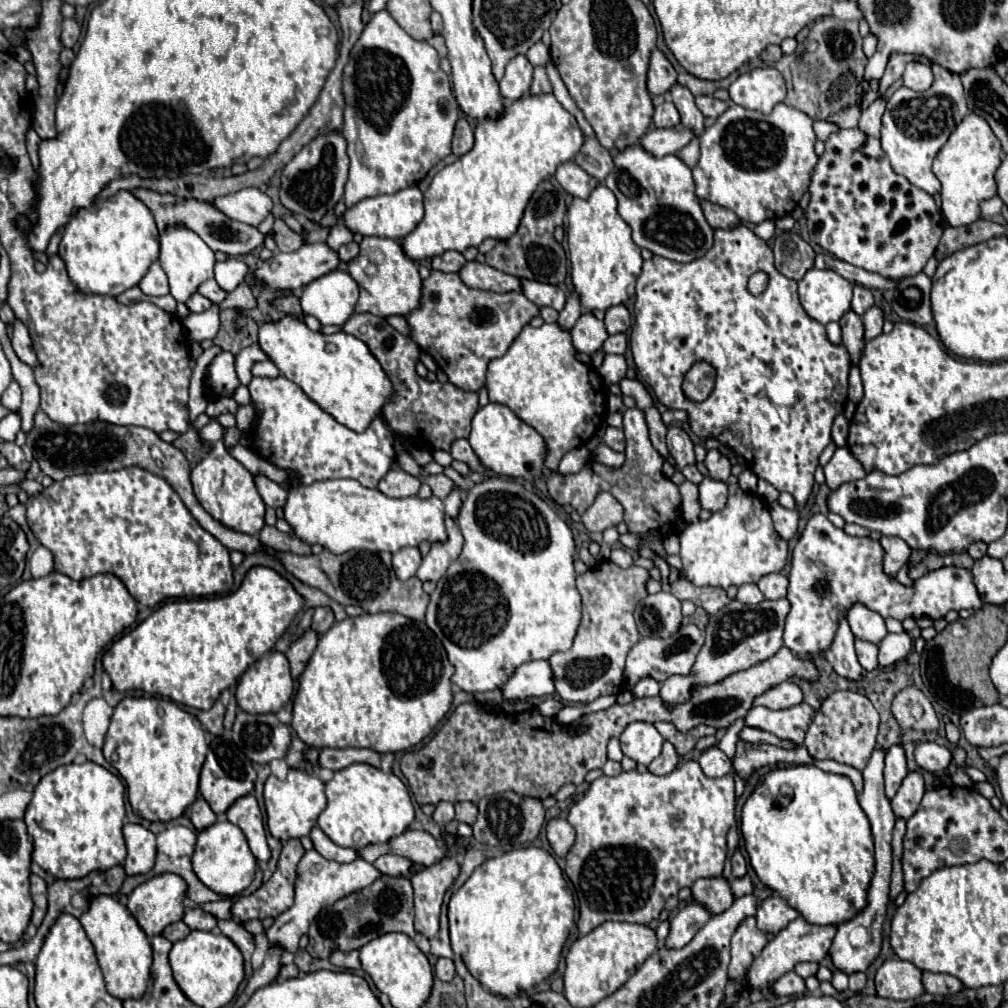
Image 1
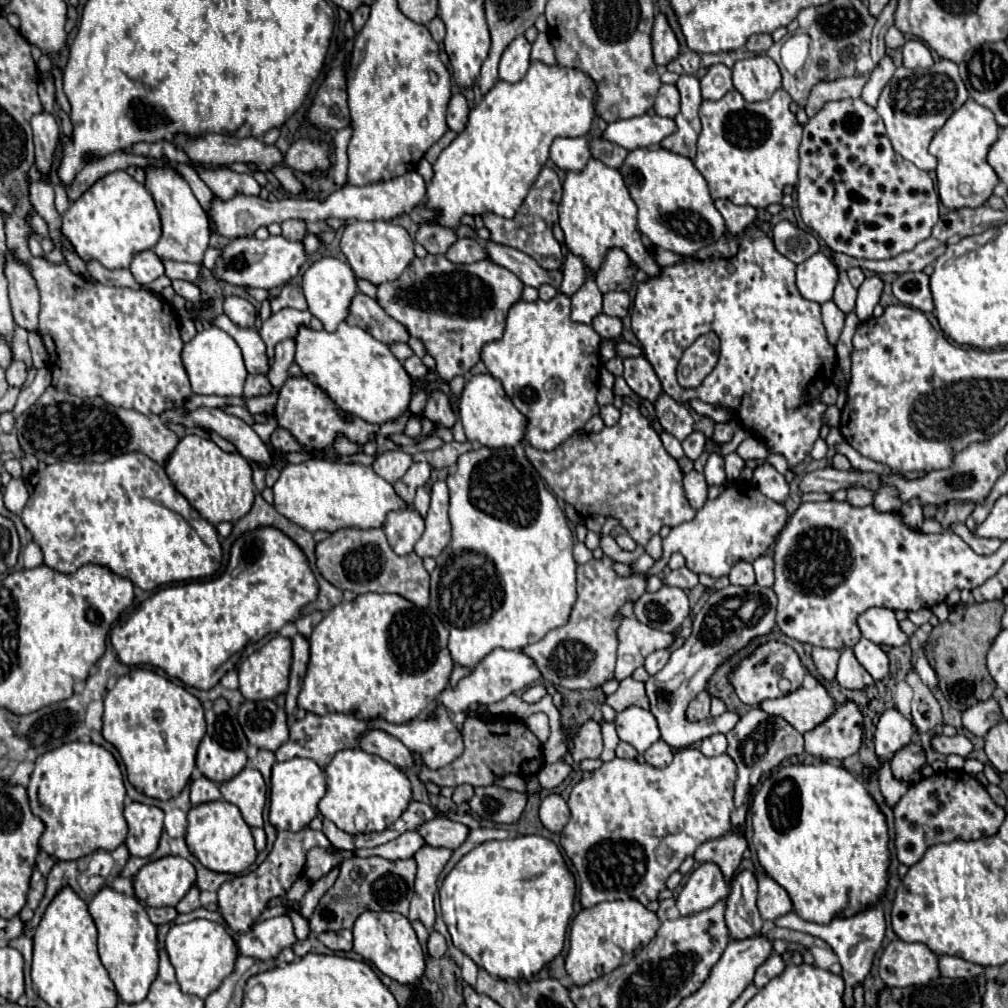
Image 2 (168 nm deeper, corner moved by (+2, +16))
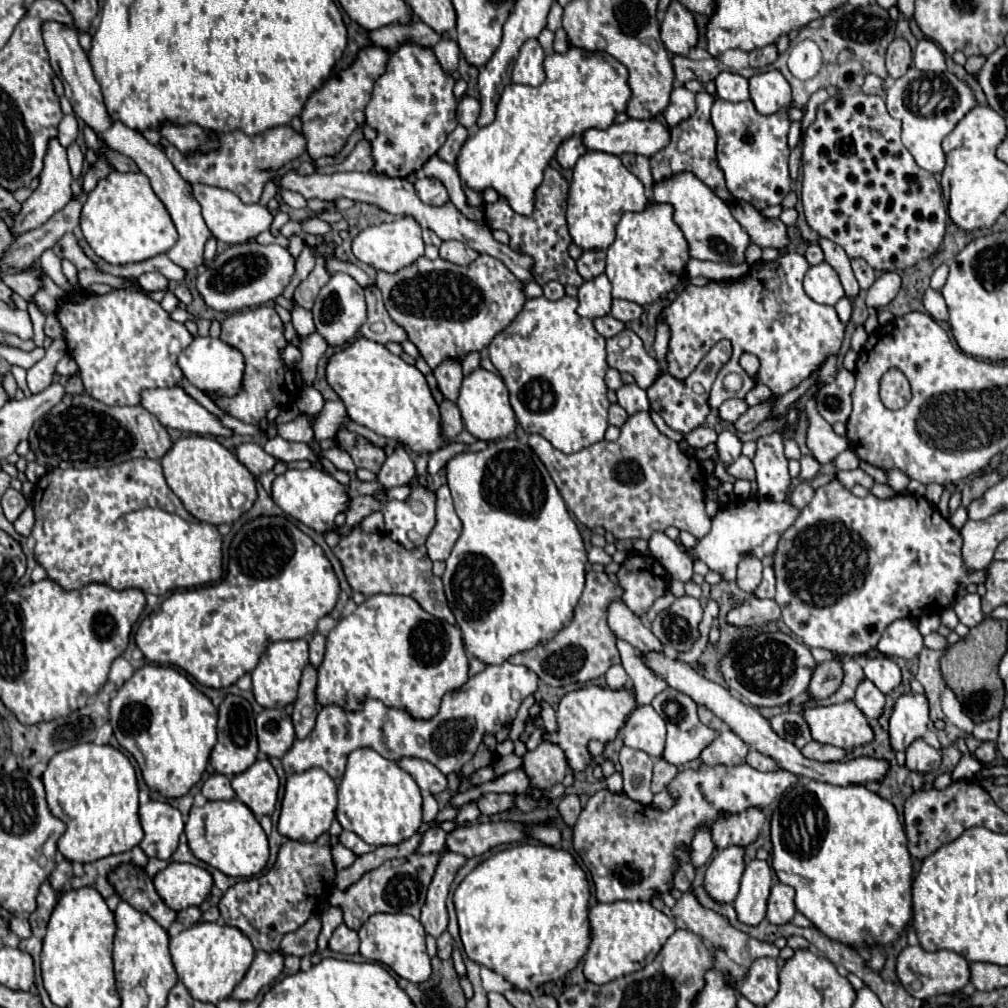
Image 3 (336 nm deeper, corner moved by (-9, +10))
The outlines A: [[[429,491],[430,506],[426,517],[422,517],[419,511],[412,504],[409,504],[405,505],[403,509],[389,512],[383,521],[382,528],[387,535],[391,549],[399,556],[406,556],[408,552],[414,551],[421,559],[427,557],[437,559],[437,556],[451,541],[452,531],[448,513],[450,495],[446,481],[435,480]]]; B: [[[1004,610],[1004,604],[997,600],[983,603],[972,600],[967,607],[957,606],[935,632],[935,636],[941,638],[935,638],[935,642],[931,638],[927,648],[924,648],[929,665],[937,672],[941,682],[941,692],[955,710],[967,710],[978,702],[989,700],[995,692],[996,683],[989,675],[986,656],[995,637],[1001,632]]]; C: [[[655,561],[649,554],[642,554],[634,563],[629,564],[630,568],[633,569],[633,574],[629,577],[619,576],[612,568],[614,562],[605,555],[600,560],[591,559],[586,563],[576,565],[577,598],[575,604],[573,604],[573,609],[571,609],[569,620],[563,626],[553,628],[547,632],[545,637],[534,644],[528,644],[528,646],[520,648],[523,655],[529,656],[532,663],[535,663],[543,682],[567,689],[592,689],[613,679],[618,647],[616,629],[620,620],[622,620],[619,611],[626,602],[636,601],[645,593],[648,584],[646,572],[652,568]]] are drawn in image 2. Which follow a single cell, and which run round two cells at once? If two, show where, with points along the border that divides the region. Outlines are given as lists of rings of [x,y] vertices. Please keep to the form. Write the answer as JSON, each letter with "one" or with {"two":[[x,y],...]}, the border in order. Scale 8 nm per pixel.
{"A":{"two":[[424,517],[424,529],[414,544],[414,550]]},"B":"one","C":"one"}

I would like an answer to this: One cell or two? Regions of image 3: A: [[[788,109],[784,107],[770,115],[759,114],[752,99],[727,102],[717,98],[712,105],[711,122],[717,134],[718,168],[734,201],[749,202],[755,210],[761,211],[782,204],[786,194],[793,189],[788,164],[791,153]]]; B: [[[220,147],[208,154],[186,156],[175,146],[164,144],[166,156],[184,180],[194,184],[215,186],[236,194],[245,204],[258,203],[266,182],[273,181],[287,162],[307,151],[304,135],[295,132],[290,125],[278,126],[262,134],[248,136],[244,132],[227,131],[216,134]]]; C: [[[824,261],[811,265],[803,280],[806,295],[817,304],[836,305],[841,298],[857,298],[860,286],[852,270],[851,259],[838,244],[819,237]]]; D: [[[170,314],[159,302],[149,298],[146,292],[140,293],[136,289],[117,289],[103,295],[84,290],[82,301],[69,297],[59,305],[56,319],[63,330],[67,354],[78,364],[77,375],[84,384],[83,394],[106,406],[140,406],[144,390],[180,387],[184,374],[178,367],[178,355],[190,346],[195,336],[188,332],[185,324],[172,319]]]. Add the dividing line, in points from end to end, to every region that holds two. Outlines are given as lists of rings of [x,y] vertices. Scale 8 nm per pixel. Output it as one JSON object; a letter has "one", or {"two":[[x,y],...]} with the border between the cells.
{"A":"one","B":"one","C":{"two":[[824,261],[837,274],[845,296]]},"D":"one"}

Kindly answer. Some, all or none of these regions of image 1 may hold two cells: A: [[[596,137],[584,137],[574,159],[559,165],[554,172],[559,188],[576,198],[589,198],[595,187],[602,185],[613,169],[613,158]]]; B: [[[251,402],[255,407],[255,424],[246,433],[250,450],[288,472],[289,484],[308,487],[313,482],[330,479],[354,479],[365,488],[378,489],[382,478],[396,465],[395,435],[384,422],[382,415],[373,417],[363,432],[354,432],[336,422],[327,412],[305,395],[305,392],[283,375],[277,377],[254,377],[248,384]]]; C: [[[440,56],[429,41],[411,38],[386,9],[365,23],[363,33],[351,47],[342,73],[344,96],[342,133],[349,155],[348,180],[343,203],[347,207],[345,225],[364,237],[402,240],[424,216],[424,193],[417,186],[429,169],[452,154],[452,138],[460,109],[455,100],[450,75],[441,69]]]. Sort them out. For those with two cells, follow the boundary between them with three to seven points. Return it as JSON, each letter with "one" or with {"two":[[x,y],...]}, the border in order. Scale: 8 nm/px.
{"A":{"two":[[572,161],[587,172],[602,183]]},"B":"one","C":{"two":[[416,186],[409,185],[392,193],[365,197],[347,209]]}}

